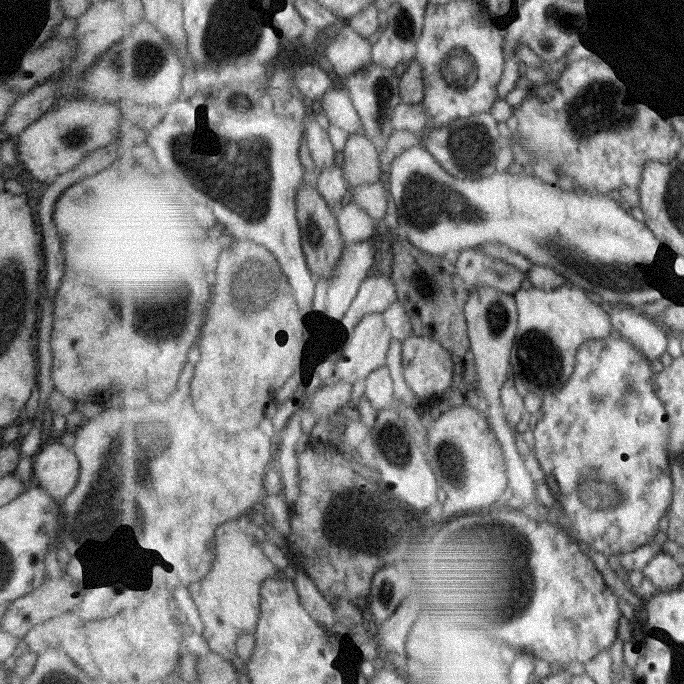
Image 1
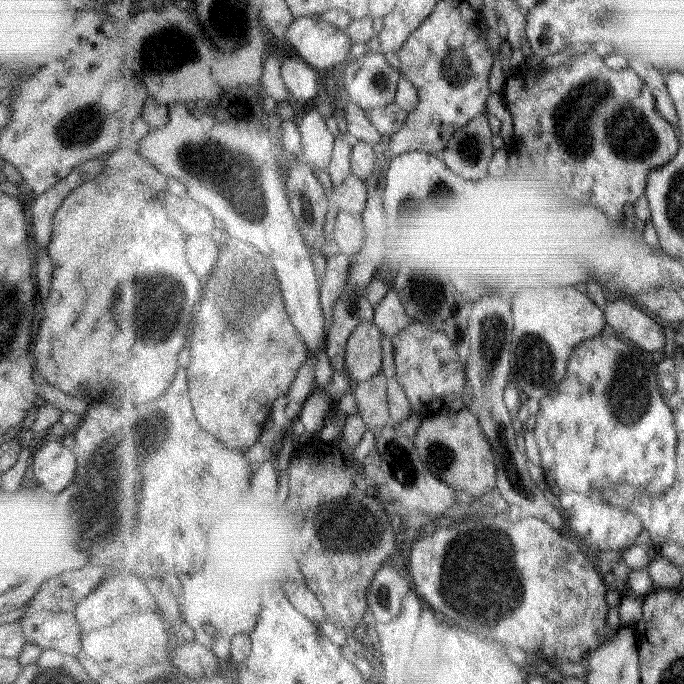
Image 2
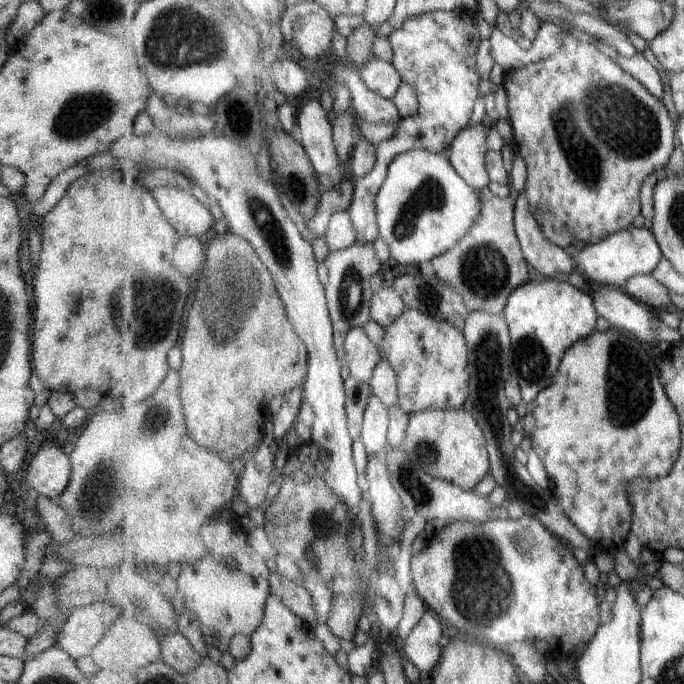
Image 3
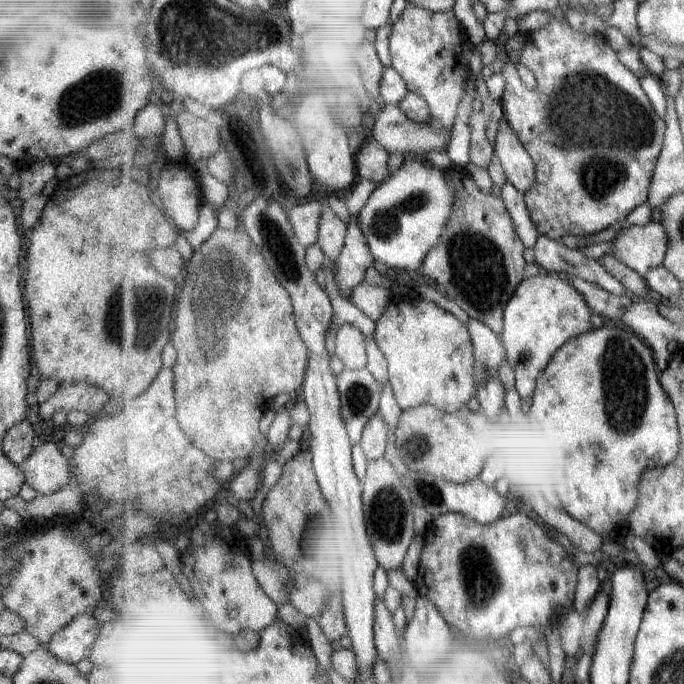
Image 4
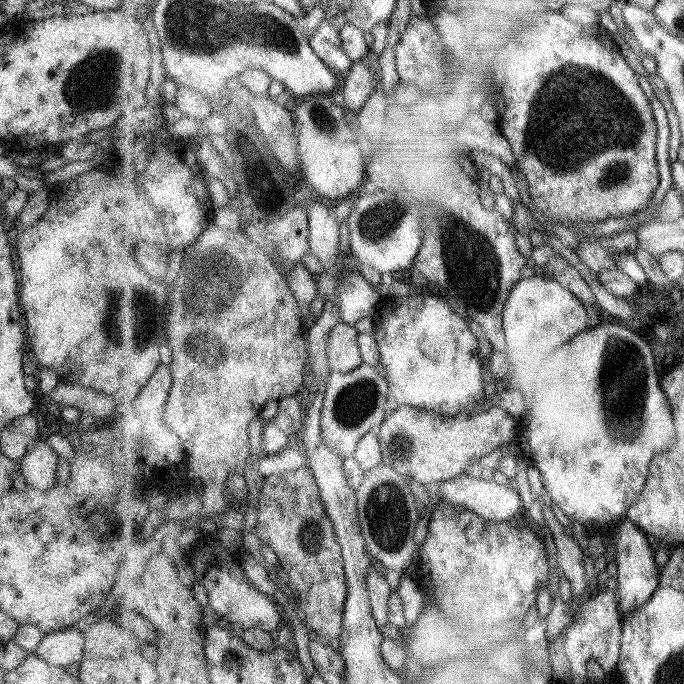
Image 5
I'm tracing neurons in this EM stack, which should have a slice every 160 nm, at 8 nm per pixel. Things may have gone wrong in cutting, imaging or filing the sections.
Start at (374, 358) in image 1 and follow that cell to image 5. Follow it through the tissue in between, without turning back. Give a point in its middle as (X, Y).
(344, 352)

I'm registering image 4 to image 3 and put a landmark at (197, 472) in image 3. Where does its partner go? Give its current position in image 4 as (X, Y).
(197, 472)

